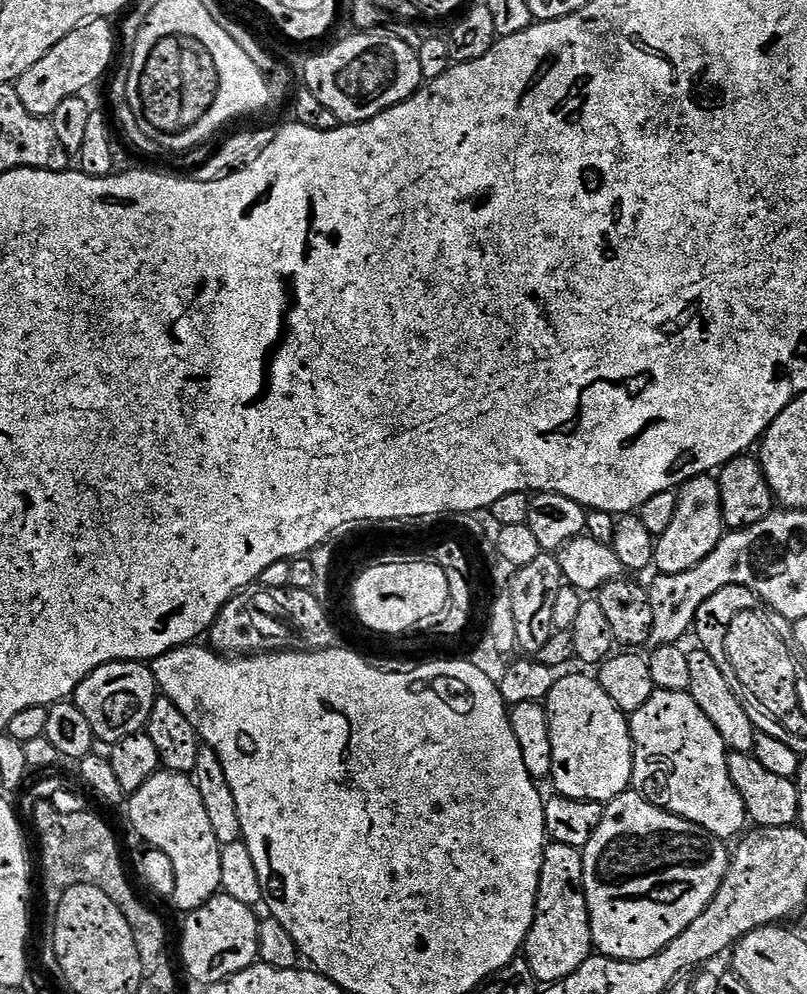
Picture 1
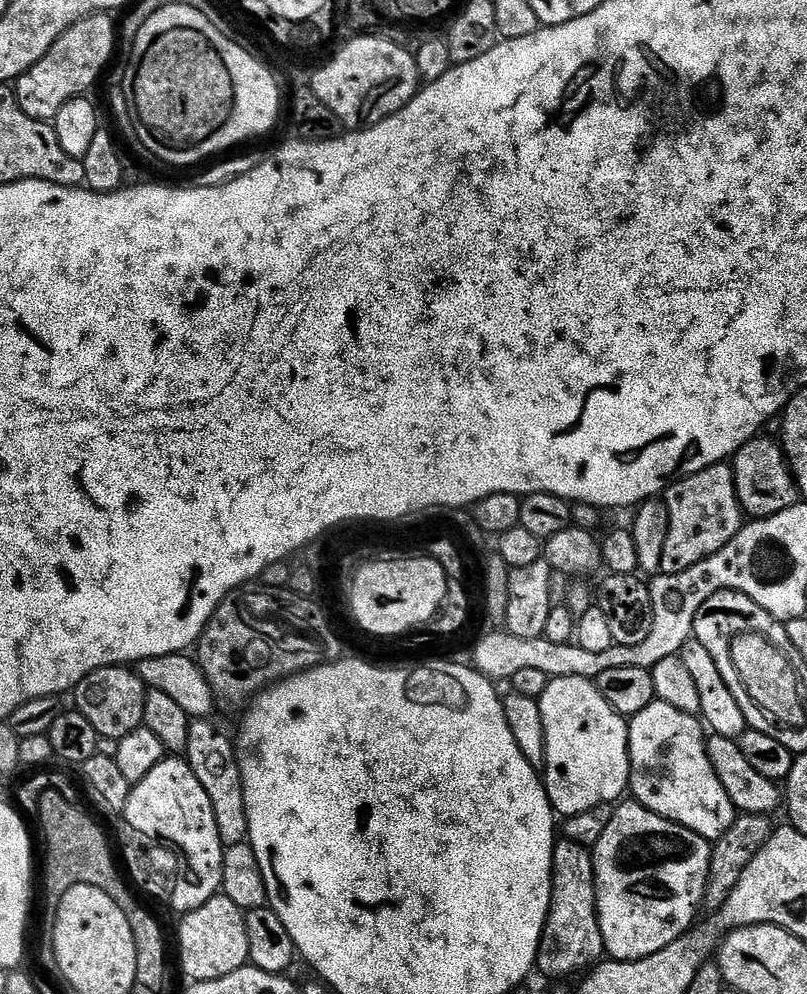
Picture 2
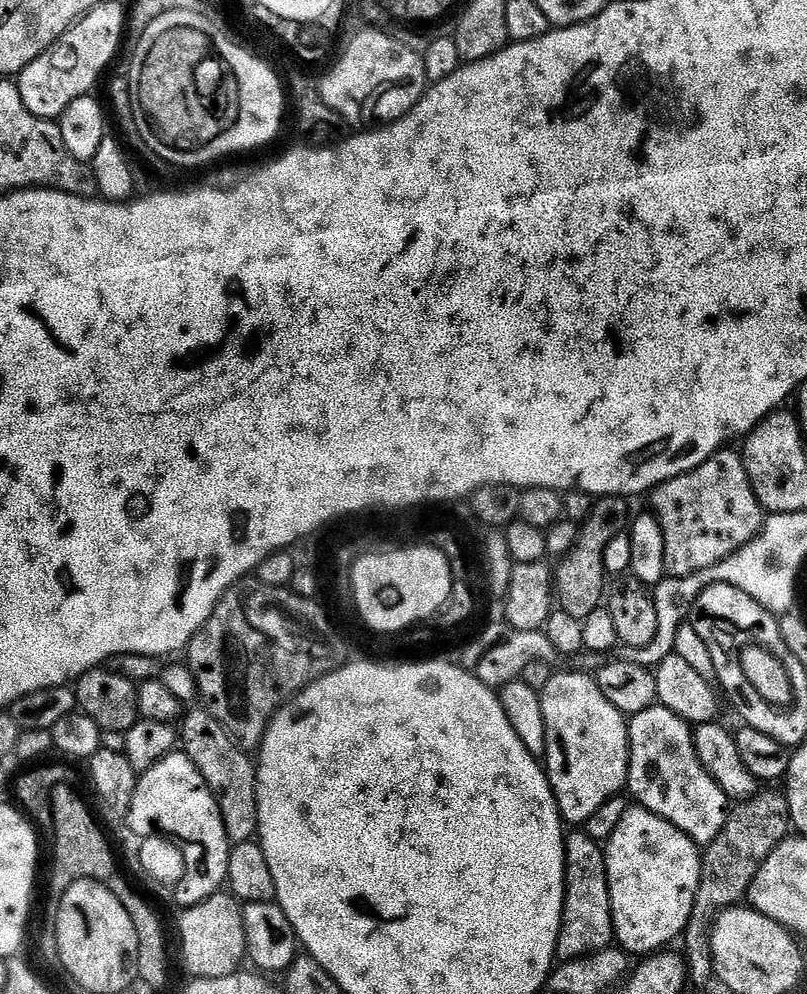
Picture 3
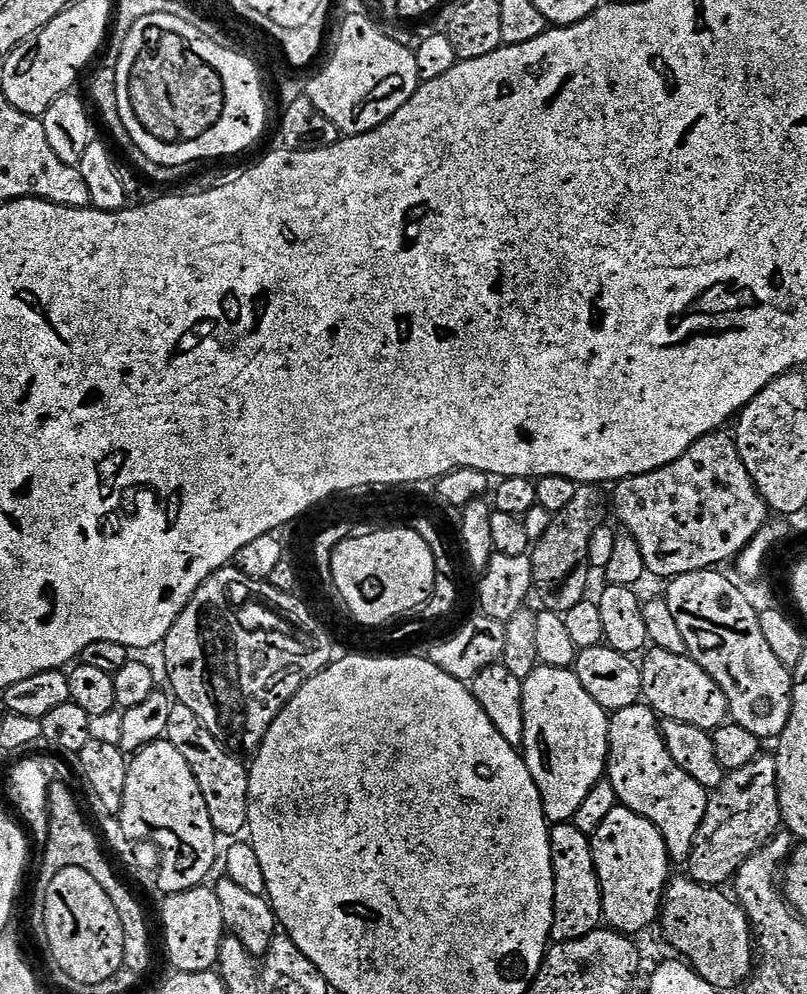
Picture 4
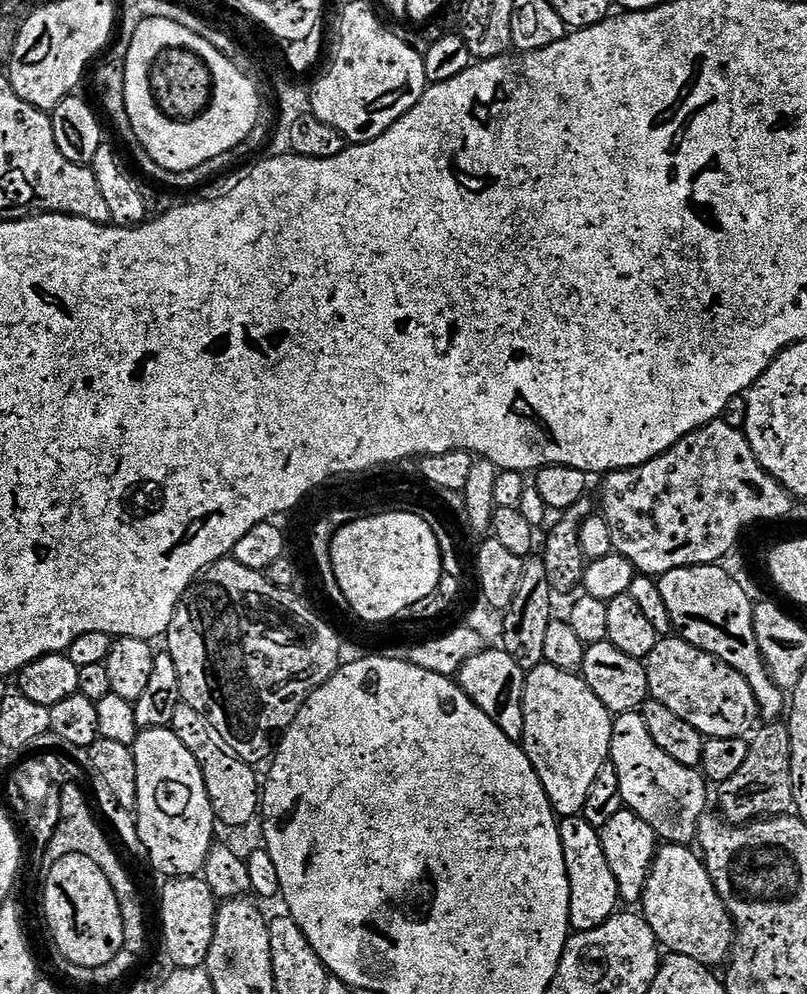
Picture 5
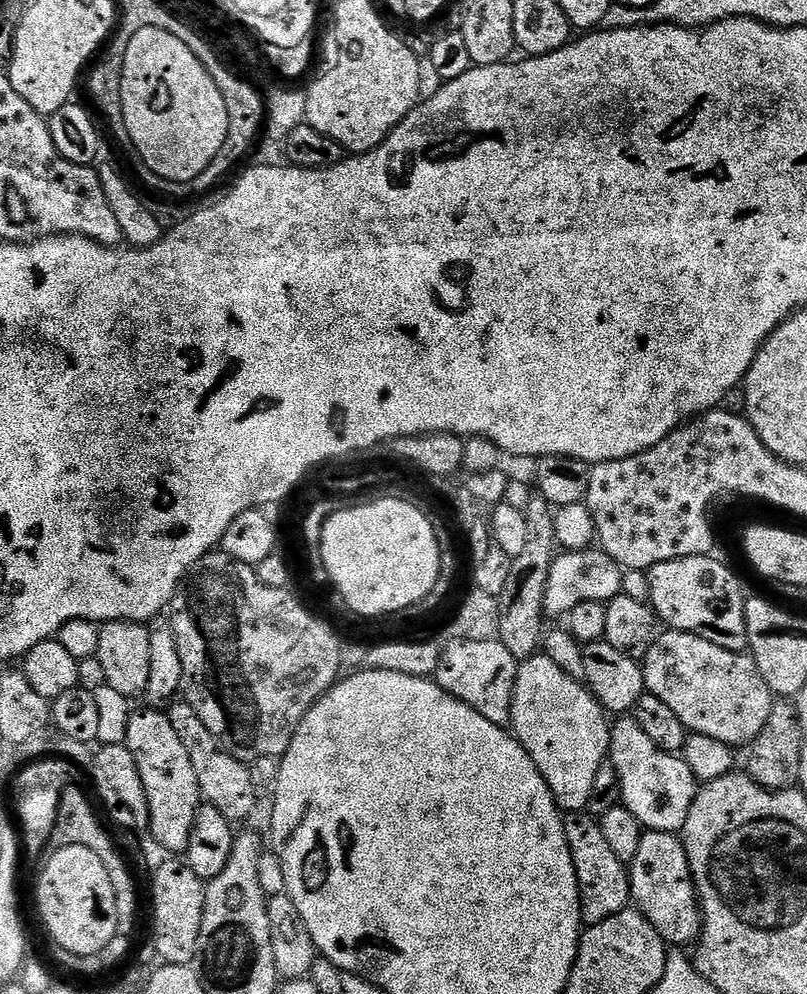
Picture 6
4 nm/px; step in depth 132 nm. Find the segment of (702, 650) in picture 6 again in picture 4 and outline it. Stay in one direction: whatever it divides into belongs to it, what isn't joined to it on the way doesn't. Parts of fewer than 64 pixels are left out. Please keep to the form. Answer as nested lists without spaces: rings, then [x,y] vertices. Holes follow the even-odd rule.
[[[653,647],[648,654],[649,656],[642,660],[643,699],[657,717],[686,722],[703,730],[715,730],[729,719],[730,701],[727,693],[691,656],[670,648],[657,647]]]

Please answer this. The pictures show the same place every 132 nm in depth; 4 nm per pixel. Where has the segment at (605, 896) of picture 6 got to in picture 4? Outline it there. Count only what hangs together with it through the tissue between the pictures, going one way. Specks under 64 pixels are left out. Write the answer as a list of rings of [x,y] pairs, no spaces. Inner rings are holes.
[[[565,822],[555,825],[552,833],[552,860],[556,863],[556,922],[554,932],[561,936],[564,942],[581,940],[601,927],[604,919],[604,894],[601,888],[601,880],[596,872],[595,856],[592,853],[592,841],[589,833],[575,828],[575,823]]]

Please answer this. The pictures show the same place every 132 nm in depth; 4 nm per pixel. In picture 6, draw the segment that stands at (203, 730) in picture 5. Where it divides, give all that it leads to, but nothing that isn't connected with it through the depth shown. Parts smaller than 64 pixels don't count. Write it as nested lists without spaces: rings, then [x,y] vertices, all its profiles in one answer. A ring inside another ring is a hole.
[[[176,702],[167,709],[166,715],[170,726],[174,726],[174,734],[182,738],[182,746],[186,746],[186,754],[190,754],[190,762],[194,762],[194,774],[198,774],[198,786],[201,797],[213,804],[230,821],[239,822],[253,815],[256,808],[258,789],[252,781],[252,772],[245,761],[232,755],[229,749],[217,740],[210,730],[198,718],[194,706],[186,702]]]

